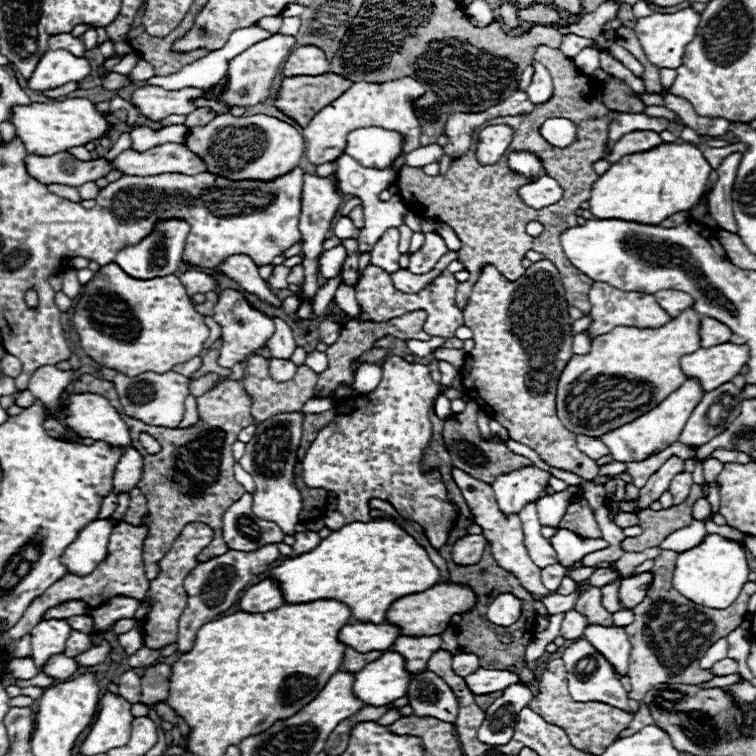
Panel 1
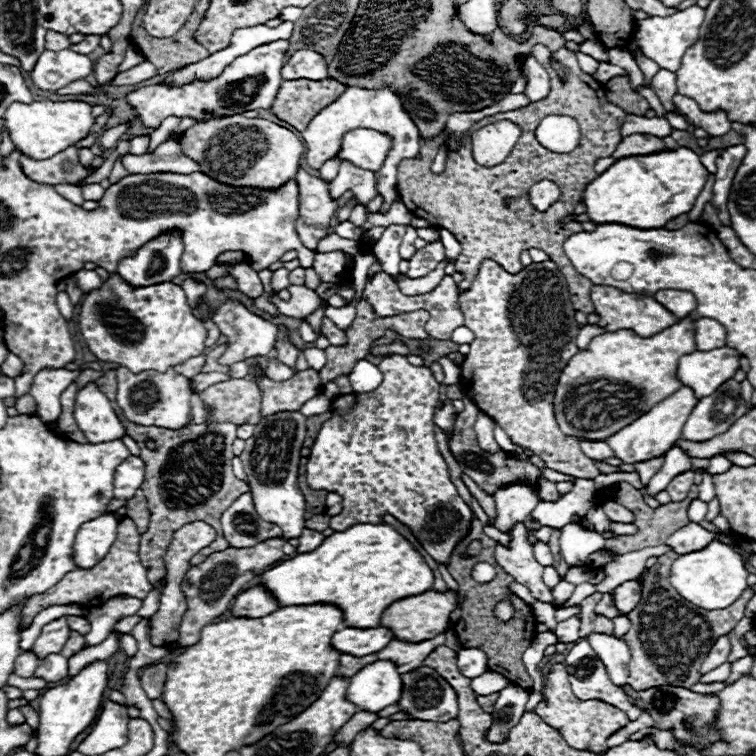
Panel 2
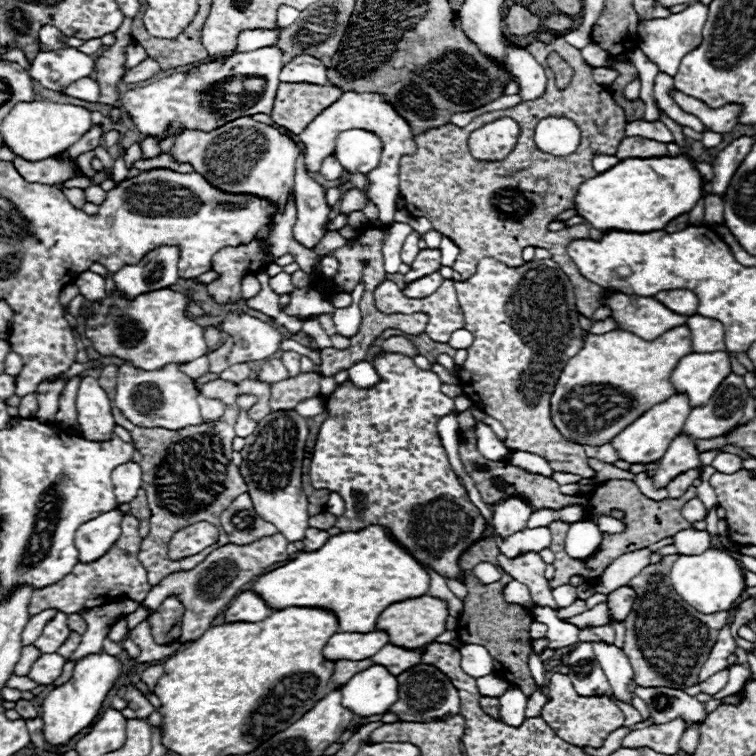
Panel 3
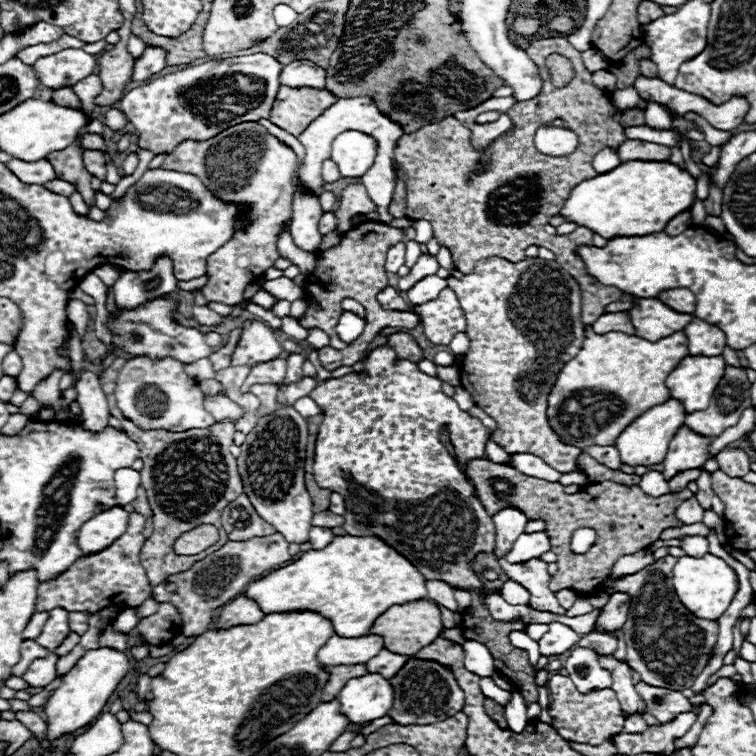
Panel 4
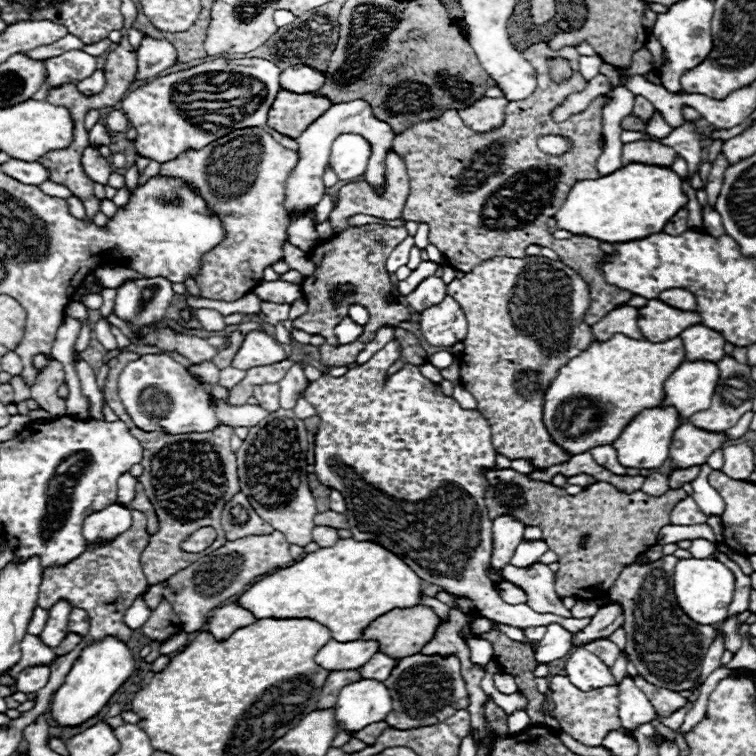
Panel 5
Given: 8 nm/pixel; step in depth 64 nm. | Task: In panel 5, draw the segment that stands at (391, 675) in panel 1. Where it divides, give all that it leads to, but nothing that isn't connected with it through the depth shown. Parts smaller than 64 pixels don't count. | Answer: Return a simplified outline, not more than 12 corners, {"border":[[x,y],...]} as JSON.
{"border":[[352,682],[336,702],[336,720],[354,732],[384,720],[392,698],[382,682]]}

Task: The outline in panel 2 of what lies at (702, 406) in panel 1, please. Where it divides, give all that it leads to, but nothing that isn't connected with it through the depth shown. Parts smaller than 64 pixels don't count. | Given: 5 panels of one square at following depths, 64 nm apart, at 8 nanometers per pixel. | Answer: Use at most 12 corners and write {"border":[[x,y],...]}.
{"border":[[740,382],[702,398],[682,440],[704,442],[726,432],[746,406]]}

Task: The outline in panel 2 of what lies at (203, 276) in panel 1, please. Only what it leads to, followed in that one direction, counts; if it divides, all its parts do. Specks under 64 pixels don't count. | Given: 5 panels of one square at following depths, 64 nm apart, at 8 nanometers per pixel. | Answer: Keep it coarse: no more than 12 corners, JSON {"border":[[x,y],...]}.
{"border":[[194,278],[182,282],[192,308],[206,292],[206,284]]}

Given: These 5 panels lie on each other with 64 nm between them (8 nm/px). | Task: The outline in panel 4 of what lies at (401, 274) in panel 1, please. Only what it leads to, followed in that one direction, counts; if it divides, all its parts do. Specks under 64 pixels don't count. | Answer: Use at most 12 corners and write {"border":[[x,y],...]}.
{"border":[[436,274],[418,280],[406,298],[410,304],[434,300],[440,288],[444,278]]}

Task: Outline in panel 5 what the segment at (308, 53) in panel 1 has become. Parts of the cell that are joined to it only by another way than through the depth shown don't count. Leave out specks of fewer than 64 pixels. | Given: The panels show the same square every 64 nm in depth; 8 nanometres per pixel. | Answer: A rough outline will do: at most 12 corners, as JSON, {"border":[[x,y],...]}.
{"border":[[308,64],[282,70],[280,86],[290,92],[318,92],[324,74]]}

